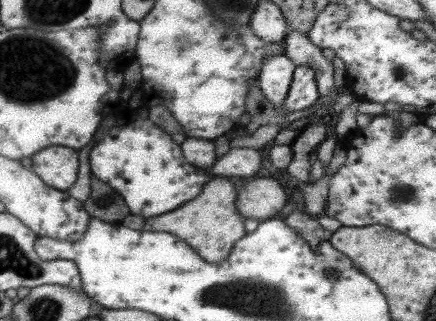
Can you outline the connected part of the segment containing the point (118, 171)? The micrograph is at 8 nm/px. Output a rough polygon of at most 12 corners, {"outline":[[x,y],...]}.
{"outline":[[132,113],[88,153],[132,215],[194,199],[212,177]]}

